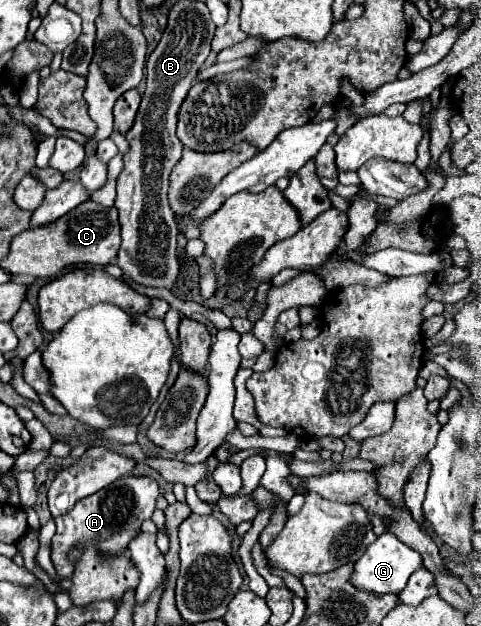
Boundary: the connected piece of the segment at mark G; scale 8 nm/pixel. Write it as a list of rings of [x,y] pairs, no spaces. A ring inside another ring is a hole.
[[[383,534],[379,536],[367,550],[365,554],[355,562],[355,572],[351,576],[351,582],[359,588],[359,590],[371,590],[375,594],[399,594],[409,576],[419,570],[423,566],[421,554],[413,548],[409,548],[407,544],[401,544],[401,540],[397,540],[397,536],[393,534]]]

